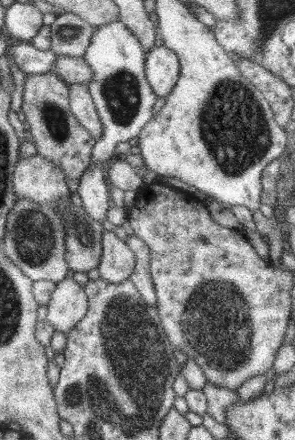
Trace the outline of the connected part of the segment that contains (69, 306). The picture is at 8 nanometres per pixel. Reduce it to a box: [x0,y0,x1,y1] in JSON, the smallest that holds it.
[46,279,87,335]

